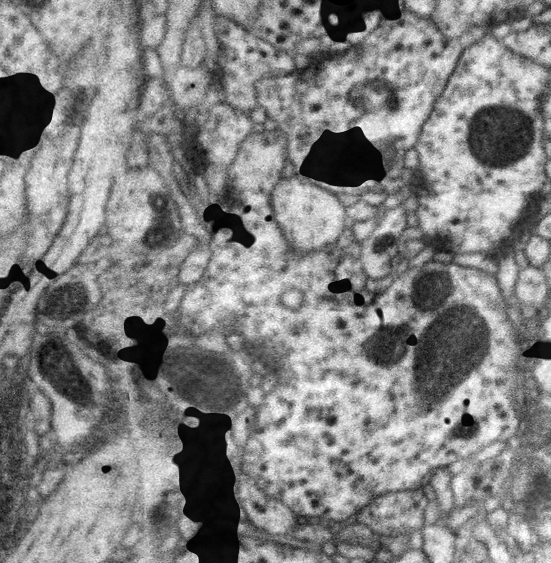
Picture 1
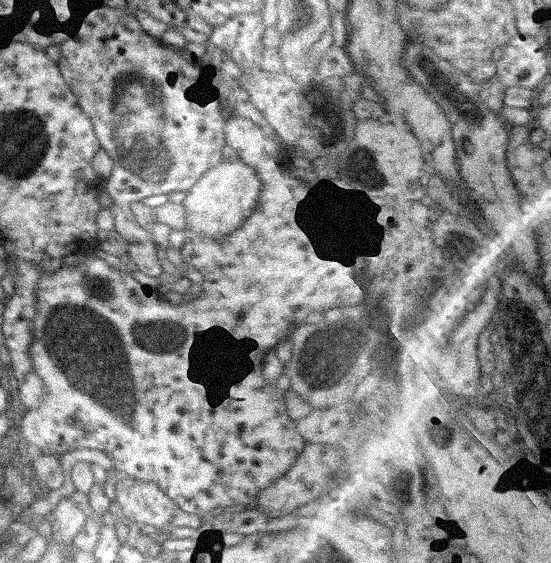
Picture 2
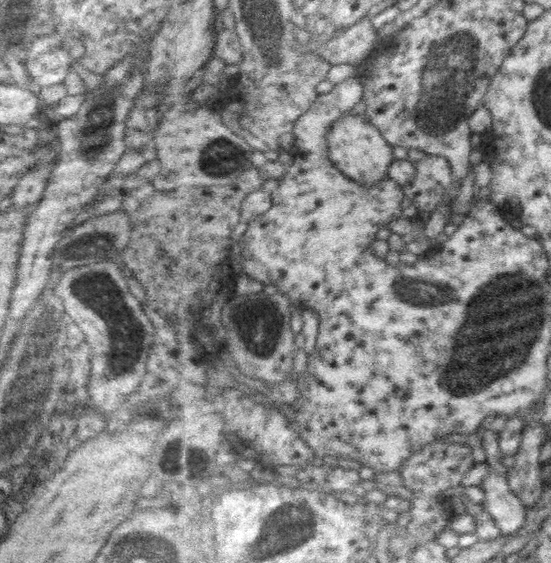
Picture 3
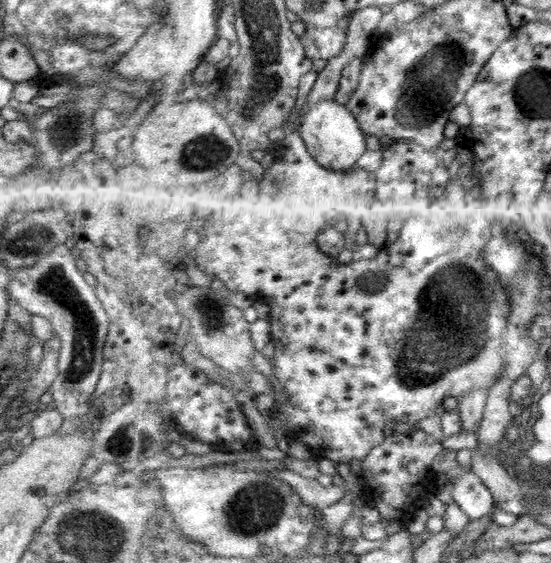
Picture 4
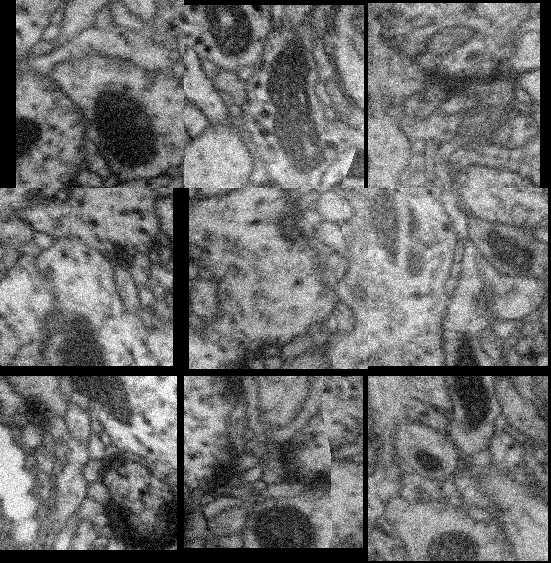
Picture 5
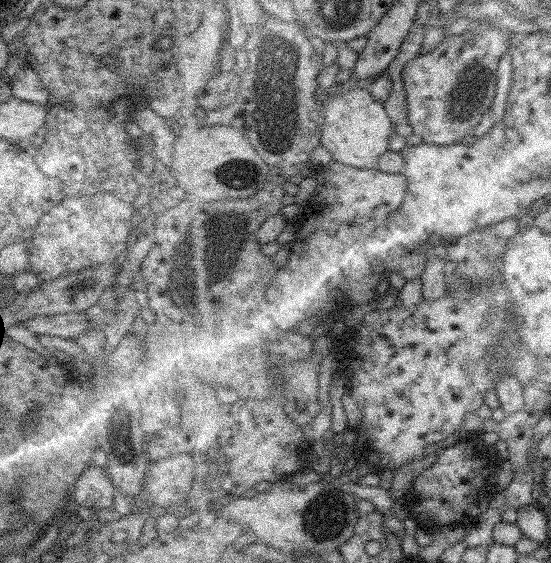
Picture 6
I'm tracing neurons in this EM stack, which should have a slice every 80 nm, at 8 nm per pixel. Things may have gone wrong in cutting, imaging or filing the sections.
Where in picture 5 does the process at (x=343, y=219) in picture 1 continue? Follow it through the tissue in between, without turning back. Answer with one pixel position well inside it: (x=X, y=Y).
(x=212, y=168)

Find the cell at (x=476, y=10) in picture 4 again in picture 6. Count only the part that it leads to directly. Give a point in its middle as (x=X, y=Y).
(x=448, y=91)

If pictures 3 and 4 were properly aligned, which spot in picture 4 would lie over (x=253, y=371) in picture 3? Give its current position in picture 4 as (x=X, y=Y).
(x=205, y=352)

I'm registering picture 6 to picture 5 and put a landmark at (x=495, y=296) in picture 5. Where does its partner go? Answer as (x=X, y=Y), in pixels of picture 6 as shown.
(x=108, y=322)

